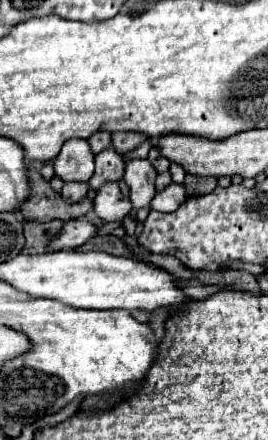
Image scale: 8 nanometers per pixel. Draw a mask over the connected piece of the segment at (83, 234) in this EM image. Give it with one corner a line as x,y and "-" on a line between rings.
74,219
64,223
62,231
50,241
48,251
64,251
64,249
76,249
82,243
86,243
90,237
94,237
98,231
96,225
92,225
88,219

